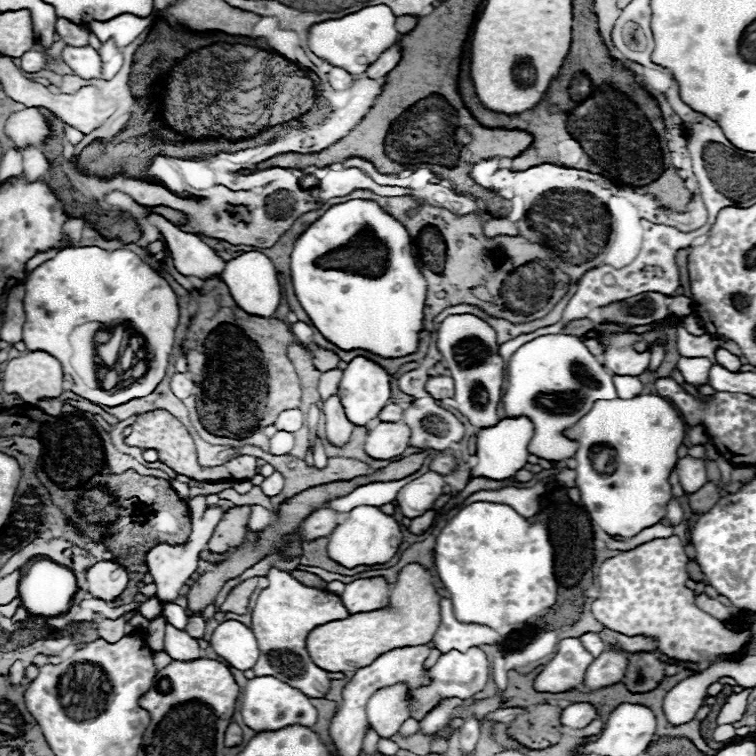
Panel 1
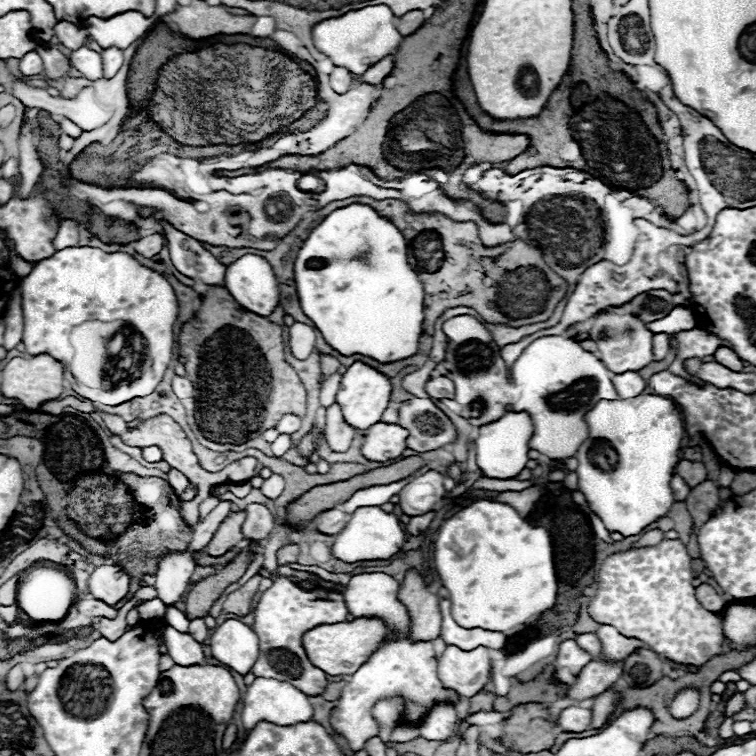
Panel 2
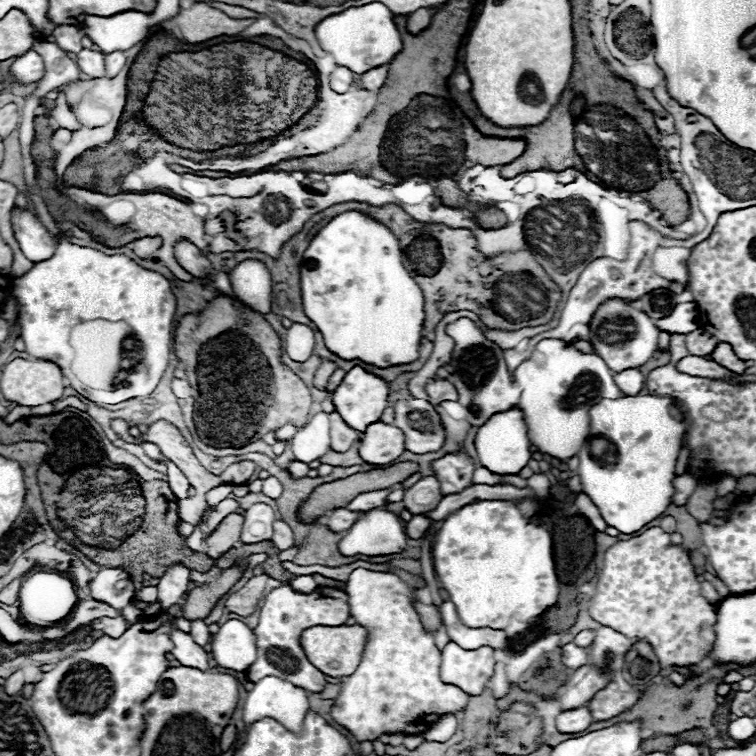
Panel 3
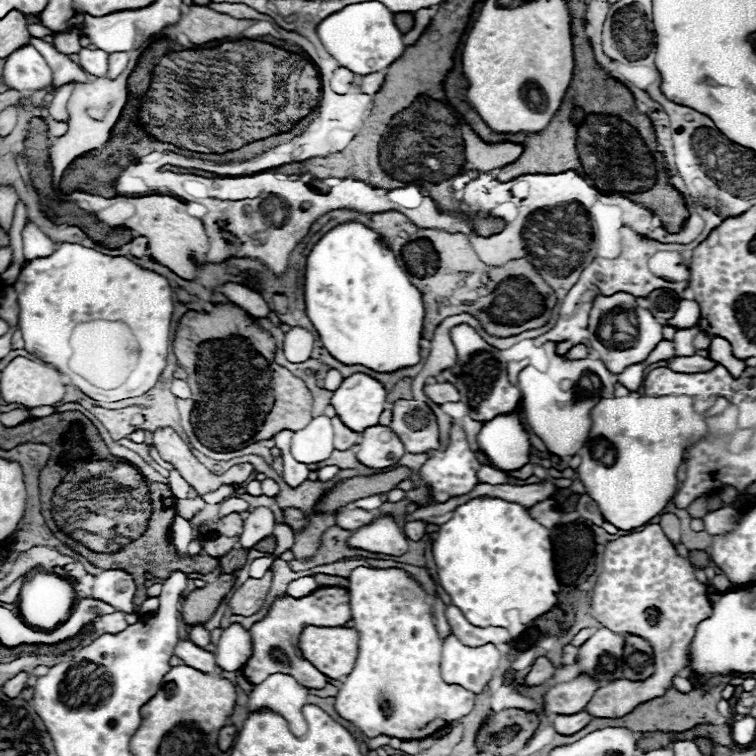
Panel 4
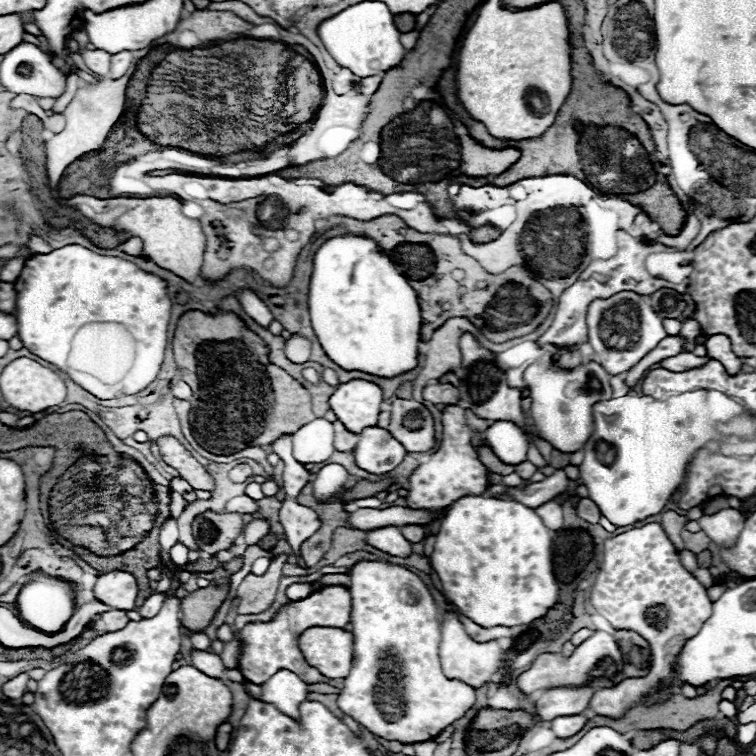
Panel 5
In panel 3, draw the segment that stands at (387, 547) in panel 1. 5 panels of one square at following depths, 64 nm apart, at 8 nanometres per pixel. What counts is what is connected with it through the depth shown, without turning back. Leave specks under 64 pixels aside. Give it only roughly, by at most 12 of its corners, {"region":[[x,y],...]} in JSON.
{"region":[[374,508],[340,540],[346,556],[386,556],[406,548],[398,516]]}

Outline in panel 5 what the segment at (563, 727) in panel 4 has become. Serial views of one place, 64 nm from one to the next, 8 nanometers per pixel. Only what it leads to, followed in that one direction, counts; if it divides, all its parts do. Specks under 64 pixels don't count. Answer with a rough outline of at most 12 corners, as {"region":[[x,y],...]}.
{"region":[[582,714],[558,716],[550,728],[558,738],[570,738],[584,728]]}

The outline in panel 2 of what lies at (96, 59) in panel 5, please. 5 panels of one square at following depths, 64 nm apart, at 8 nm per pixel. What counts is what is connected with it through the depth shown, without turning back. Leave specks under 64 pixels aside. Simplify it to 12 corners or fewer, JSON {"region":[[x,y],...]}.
{"region":[[82,46],[70,62],[88,80],[98,80],[102,56]]}

